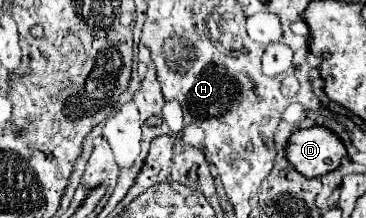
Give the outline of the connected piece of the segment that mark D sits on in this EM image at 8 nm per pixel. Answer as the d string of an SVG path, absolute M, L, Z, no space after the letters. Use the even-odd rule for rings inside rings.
M326 127L298 129L288 139L288 161L306 177L320 177L338 169L344 157L342 139Z

